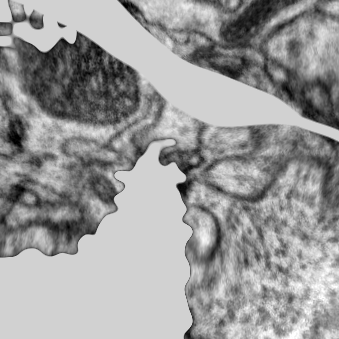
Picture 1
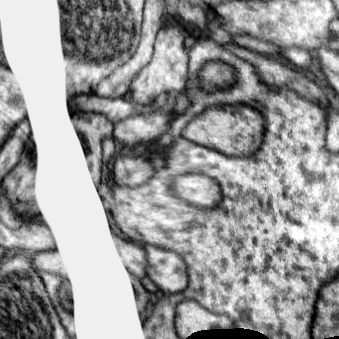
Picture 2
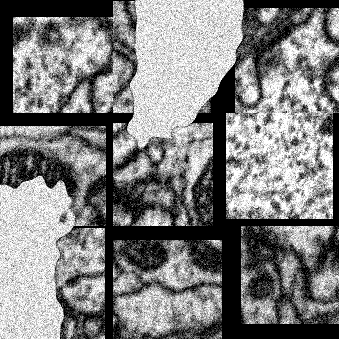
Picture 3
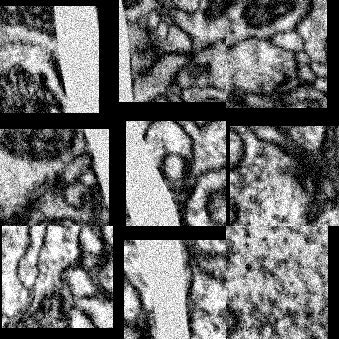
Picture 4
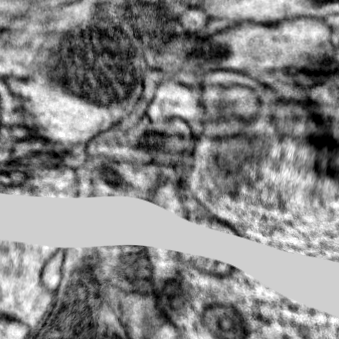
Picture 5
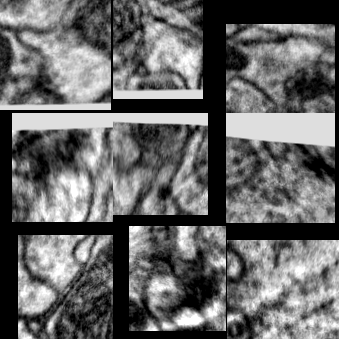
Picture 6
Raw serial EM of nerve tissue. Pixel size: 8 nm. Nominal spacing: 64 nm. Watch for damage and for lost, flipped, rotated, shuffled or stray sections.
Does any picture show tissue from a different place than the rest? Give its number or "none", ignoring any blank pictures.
none

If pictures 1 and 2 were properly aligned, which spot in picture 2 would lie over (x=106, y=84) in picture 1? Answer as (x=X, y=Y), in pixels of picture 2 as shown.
(x=105, y=17)

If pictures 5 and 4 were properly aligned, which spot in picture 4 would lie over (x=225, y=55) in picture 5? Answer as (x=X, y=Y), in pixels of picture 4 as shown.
(x=208, y=74)

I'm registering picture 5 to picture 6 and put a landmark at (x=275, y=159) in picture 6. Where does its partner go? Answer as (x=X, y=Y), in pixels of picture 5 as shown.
(x=281, y=140)

